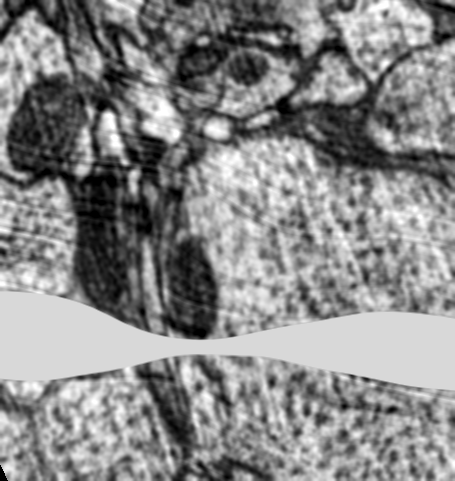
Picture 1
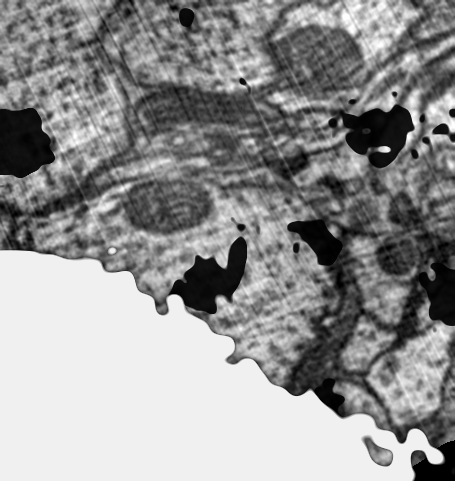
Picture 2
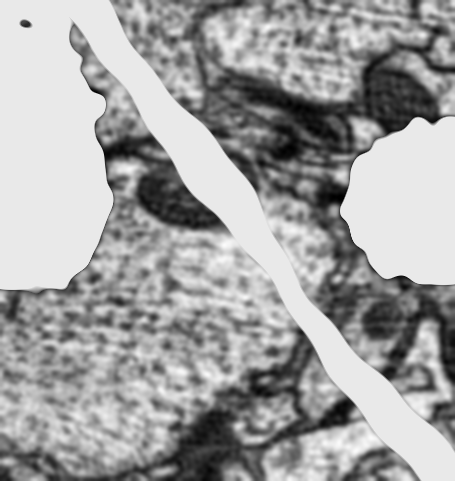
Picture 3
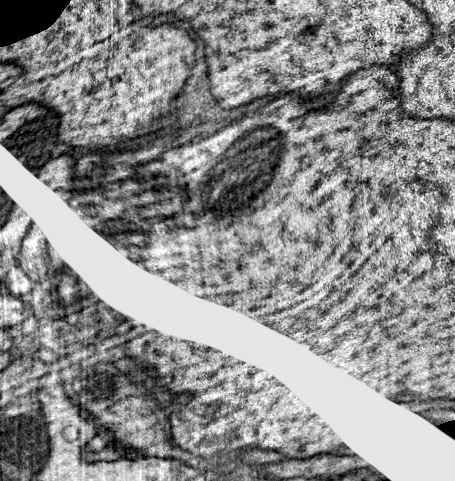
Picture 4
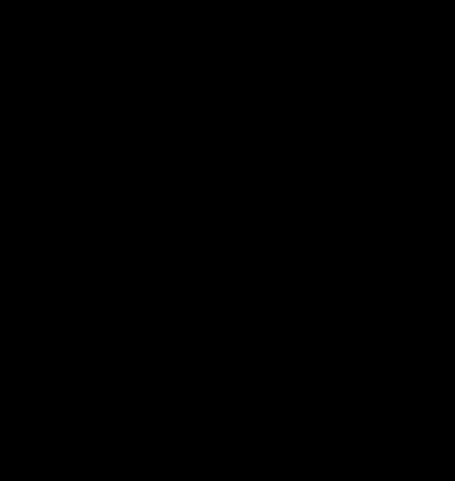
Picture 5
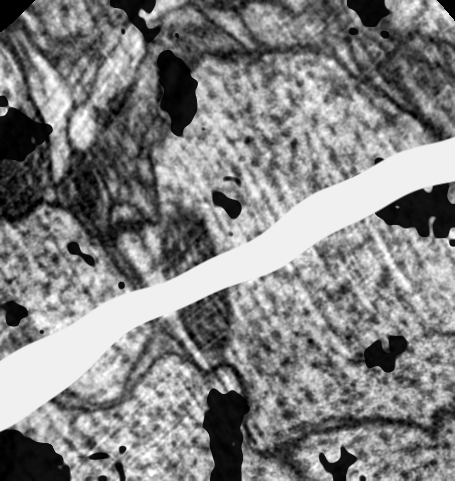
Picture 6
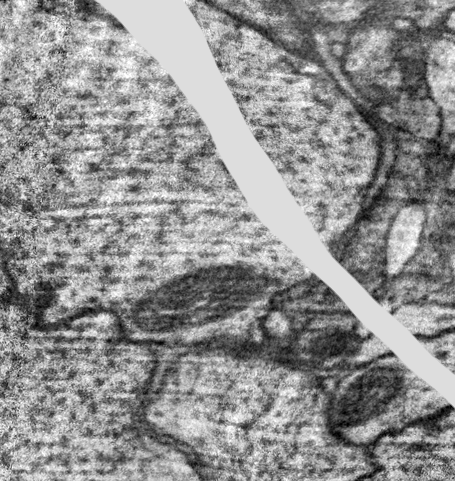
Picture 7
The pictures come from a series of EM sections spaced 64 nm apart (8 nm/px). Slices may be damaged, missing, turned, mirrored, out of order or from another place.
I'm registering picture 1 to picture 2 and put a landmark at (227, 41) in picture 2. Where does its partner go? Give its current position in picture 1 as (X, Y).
(26, 213)

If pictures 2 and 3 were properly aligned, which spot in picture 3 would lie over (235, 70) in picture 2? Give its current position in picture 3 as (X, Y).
(317, 74)

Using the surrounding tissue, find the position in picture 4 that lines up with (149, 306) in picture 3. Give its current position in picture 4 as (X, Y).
(327, 279)

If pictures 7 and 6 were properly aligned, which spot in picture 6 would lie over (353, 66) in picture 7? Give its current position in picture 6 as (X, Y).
(303, 33)

